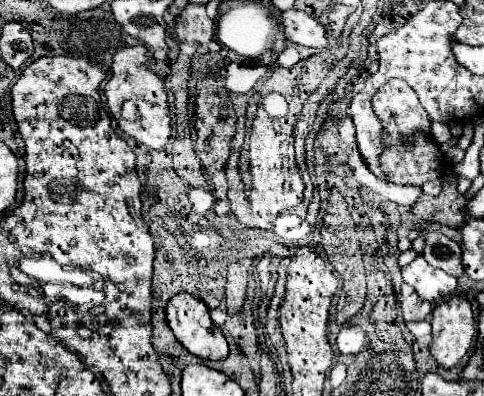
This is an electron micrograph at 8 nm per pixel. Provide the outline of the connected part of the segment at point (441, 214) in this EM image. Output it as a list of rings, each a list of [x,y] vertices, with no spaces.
[[[443,183],[443,191],[437,197],[423,193],[413,205],[413,213],[417,219],[427,223],[459,227],[463,223],[465,205],[467,205],[467,199],[457,191],[457,185]]]

